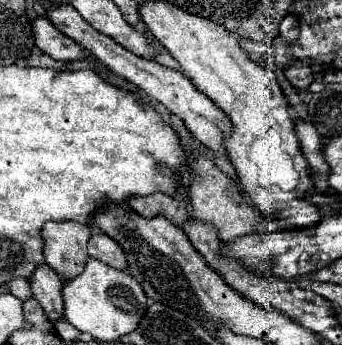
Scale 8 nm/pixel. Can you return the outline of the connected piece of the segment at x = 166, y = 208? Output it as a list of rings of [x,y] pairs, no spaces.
[[[182,187],[176,195],[166,195],[166,193],[152,193],[148,197],[136,197],[136,199],[130,199],[126,205],[128,209],[132,209],[134,213],[146,217],[146,219],[152,219],[152,217],[166,217],[168,221],[172,221],[176,227],[182,227],[182,223],[186,221],[186,203],[188,199],[188,193],[186,189]]]

